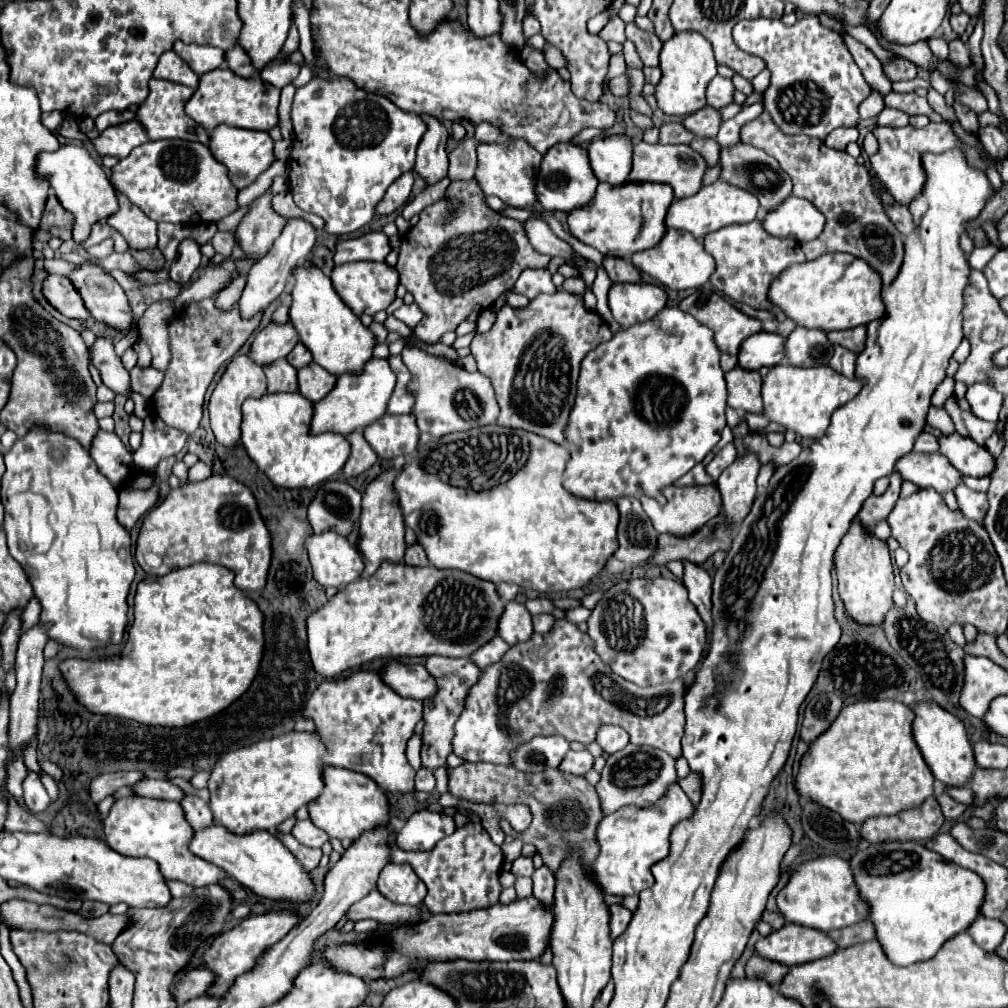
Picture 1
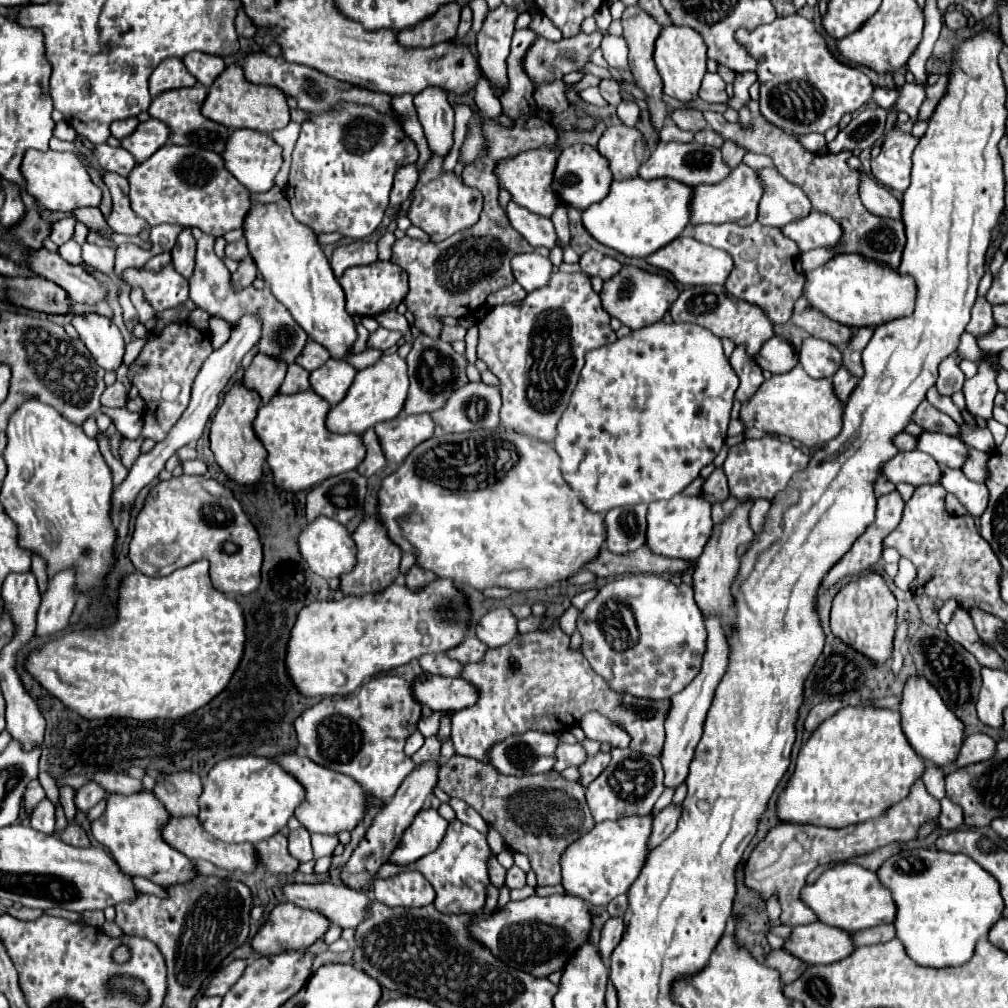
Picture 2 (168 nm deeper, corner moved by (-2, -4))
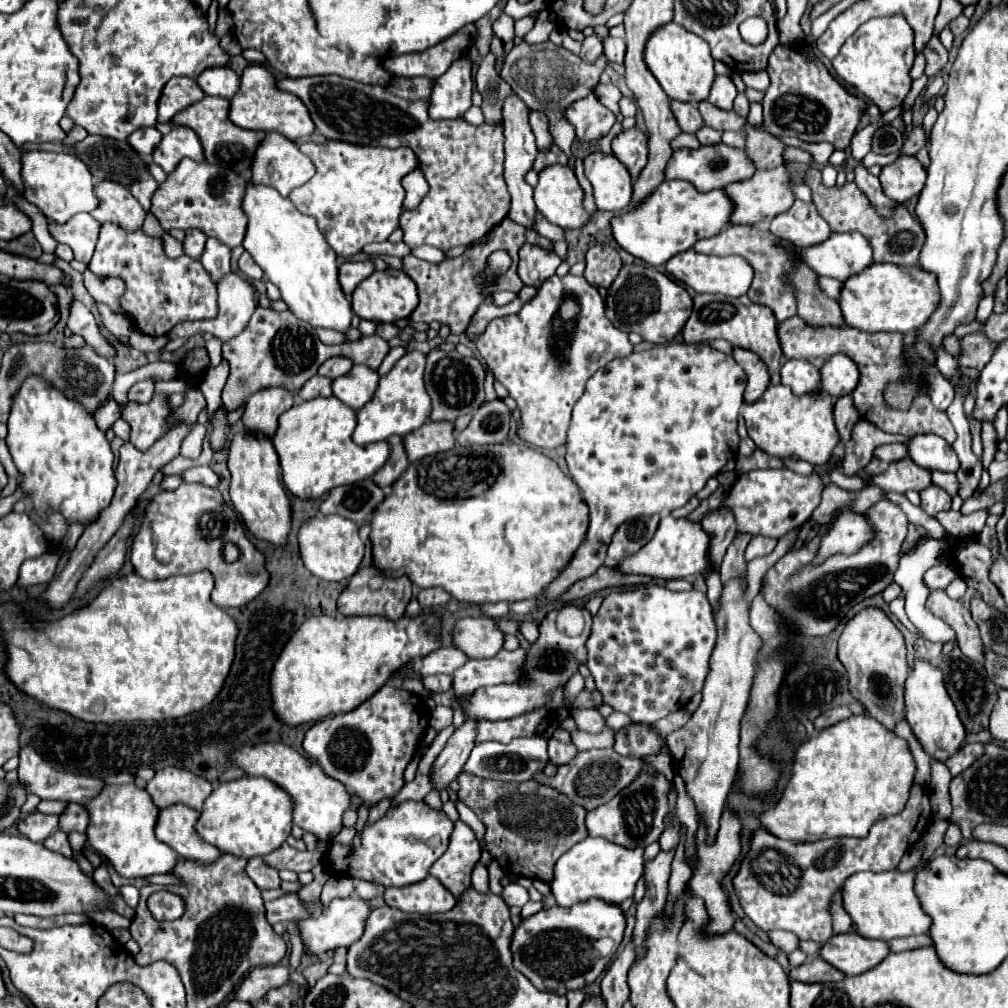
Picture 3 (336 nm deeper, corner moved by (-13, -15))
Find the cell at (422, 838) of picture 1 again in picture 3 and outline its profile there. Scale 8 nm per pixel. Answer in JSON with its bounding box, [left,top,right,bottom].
[325,801,453,887]

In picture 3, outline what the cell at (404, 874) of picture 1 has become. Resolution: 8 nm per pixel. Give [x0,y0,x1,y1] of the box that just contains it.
[385,877,457,913]

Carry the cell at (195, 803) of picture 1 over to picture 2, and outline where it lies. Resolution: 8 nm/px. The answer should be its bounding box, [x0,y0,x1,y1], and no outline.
[154,772,202,816]

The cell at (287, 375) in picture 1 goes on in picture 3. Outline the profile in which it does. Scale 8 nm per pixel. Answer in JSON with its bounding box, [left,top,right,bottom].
[297,375,331,401]

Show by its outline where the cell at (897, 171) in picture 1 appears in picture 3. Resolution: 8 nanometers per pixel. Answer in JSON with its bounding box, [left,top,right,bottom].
[879,155,925,203]

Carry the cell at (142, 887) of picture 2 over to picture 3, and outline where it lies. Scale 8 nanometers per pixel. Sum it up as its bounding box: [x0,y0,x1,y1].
[119,885,139,907]

